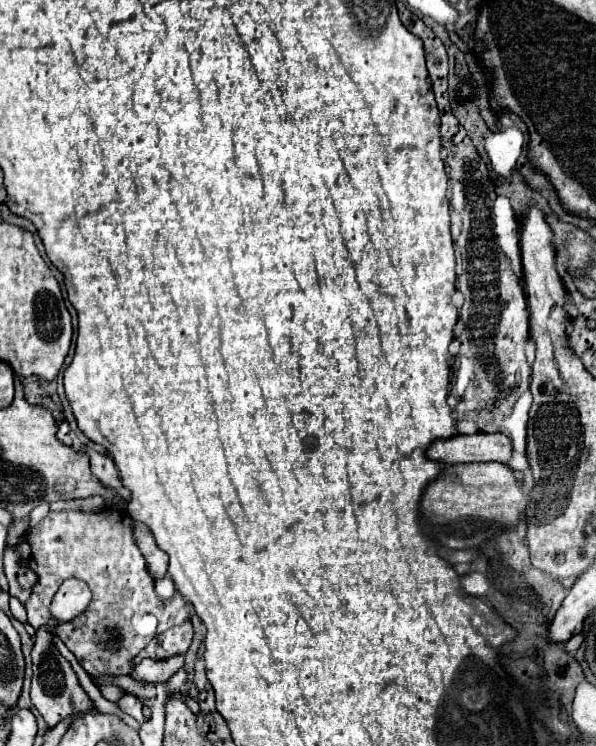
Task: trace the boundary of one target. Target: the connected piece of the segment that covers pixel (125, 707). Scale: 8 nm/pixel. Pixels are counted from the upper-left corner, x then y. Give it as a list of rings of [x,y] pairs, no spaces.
[[[122,695],[122,699],[118,701],[118,707],[124,711],[124,713],[128,713],[128,715],[132,715],[138,723],[144,723],[144,715],[142,715],[142,703],[136,699],[136,697],[132,697],[132,695]]]

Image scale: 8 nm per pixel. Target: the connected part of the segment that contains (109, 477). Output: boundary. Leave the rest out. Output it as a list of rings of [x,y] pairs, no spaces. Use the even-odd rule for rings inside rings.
[[[82,447],[82,449],[90,455],[92,473],[96,473],[96,477],[98,477],[102,483],[106,483],[108,487],[112,487],[116,493],[119,493],[123,499],[129,501],[130,492],[120,483],[120,479],[118,479],[118,469],[116,469],[114,461],[112,461],[110,457],[104,457],[104,455],[96,453],[96,451],[90,449],[90,447]]]

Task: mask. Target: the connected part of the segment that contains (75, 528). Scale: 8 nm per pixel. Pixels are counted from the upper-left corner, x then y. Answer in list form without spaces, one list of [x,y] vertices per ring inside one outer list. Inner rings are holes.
[[[104,507],[104,509],[92,511],[92,513],[66,509],[66,511],[58,511],[58,513],[48,513],[48,517],[42,519],[36,527],[32,527],[16,547],[22,563],[28,565],[38,575],[38,581],[32,587],[32,595],[26,601],[28,623],[34,629],[44,627],[52,635],[58,635],[66,643],[66,647],[74,653],[74,657],[80,661],[80,665],[86,669],[88,675],[120,677],[120,675],[124,675],[124,669],[126,669],[126,675],[130,675],[132,665],[136,665],[138,661],[142,661],[142,659],[162,661],[172,655],[186,653],[192,643],[194,629],[190,623],[186,599],[180,593],[174,593],[174,597],[166,599],[166,601],[162,601],[156,595],[154,579],[148,573],[146,561],[144,561],[140,549],[136,547],[132,533],[134,533],[134,521],[126,509]],[[68,577],[86,581],[92,591],[92,601],[84,613],[80,613],[78,617],[74,617],[68,623],[60,623],[50,615],[48,607],[50,607],[52,595],[58,591],[62,581]]]

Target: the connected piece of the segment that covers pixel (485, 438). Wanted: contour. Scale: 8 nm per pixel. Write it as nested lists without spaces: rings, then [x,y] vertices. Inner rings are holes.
[[[502,433],[454,435],[448,439],[438,439],[426,449],[428,459],[440,461],[444,465],[478,463],[478,461],[508,463],[510,455],[512,455],[512,443]]]

